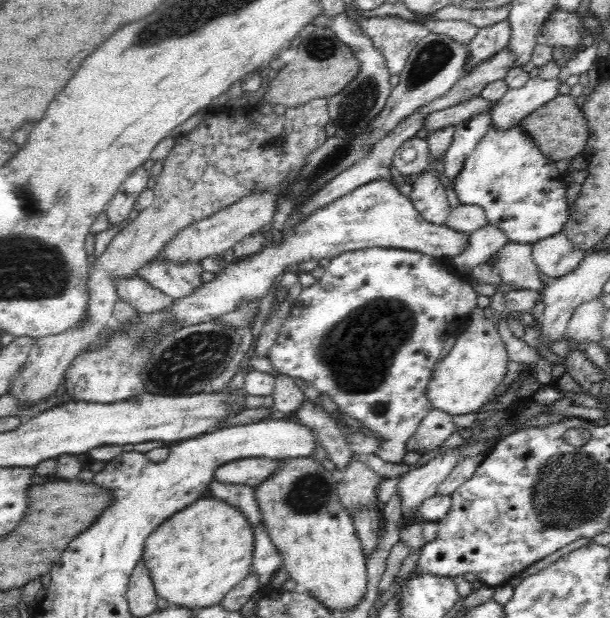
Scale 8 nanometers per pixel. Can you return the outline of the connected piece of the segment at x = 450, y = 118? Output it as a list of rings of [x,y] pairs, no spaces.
[[[478,96],[468,99],[463,103],[430,112],[430,114],[422,120],[420,130],[422,130],[422,132],[426,132],[426,130],[432,132],[438,130],[438,128],[455,126],[456,124],[460,124],[460,122],[464,122],[464,120],[470,120],[472,116],[476,116],[476,114],[482,110],[486,110],[488,106],[490,106],[490,102]]]

